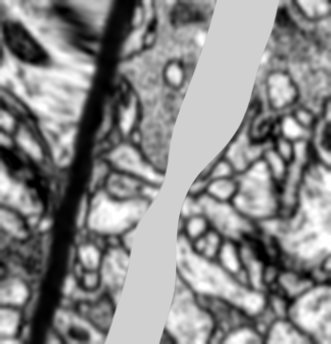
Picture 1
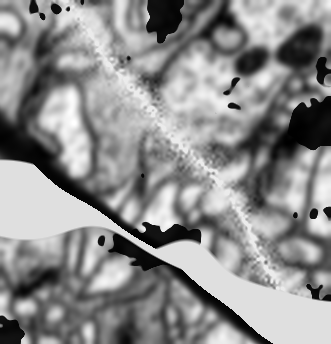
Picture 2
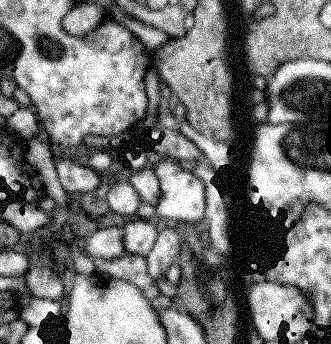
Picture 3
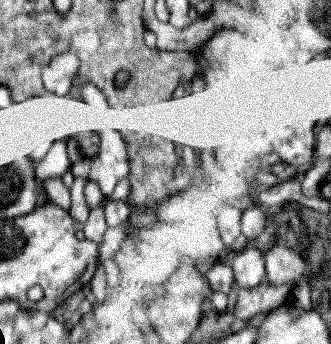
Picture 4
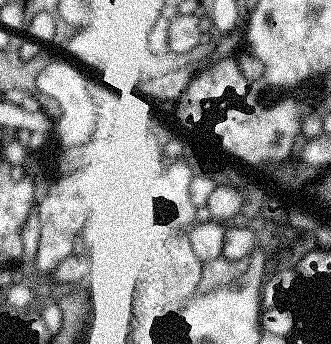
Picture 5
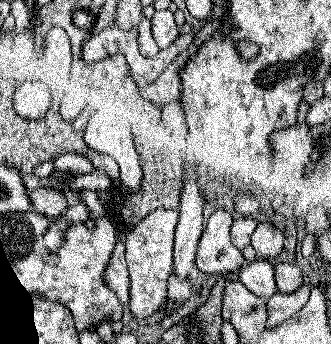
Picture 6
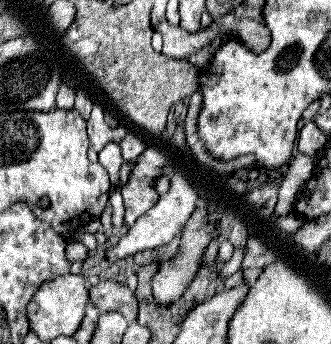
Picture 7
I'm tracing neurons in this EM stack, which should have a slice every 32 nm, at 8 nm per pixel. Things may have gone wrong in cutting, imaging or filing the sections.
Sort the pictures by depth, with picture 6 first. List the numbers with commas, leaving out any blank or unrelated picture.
6, 5, 2, 3, 7, 4, 1

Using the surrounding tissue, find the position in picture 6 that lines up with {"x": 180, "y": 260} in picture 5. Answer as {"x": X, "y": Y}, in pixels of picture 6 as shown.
{"x": 241, "y": 303}

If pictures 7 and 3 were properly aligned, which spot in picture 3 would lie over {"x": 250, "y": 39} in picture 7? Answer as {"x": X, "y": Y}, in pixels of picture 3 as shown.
{"x": 90, "y": 23}

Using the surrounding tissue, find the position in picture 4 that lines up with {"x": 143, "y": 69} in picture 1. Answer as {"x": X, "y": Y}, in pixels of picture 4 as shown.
{"x": 159, "y": 65}

